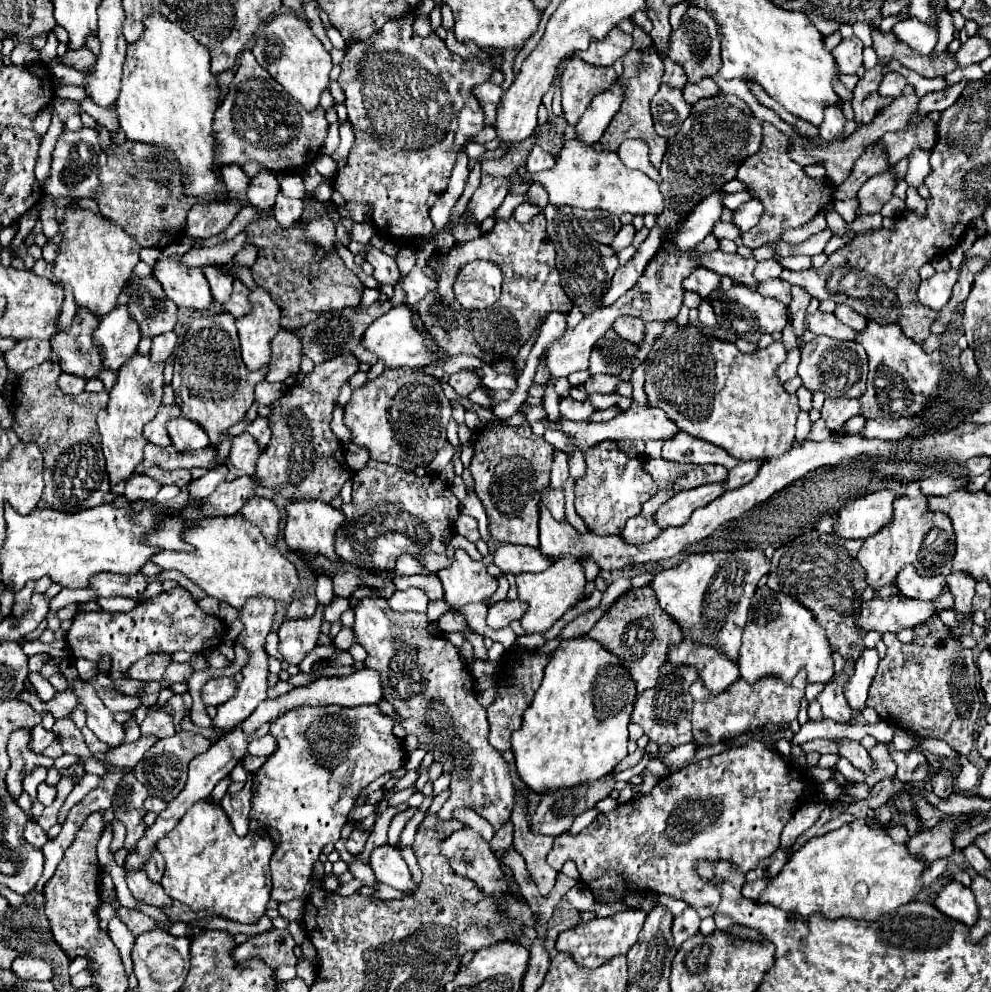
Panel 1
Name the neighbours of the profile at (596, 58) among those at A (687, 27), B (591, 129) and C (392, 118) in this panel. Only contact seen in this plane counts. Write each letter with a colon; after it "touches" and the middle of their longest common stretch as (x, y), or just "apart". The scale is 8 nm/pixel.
A: apart
B: apart
C: apart

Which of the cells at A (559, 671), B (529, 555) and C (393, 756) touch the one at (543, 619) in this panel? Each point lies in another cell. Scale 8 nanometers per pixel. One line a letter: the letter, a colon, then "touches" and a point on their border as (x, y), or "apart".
A: apart
B: touches (535, 572)
C: apart

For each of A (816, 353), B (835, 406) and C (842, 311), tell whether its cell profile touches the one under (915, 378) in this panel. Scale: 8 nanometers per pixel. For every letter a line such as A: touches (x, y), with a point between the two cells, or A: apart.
A: touches (866, 365)
B: touches (860, 406)
C: touches (864, 326)

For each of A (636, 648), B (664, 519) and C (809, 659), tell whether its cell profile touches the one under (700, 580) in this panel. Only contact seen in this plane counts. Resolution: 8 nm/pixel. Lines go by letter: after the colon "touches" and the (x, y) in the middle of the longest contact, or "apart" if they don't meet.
A: touches (666, 611)
B: apart
C: touches (744, 625)

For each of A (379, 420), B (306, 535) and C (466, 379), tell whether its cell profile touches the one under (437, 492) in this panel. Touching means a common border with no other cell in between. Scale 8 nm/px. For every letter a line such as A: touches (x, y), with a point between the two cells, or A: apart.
A: touches (392, 465)
B: touches (337, 529)
C: apart

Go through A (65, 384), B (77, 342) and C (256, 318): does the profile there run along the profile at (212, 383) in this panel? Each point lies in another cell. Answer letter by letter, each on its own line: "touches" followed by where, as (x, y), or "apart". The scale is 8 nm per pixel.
A: apart
B: apart
C: touches (240, 351)

